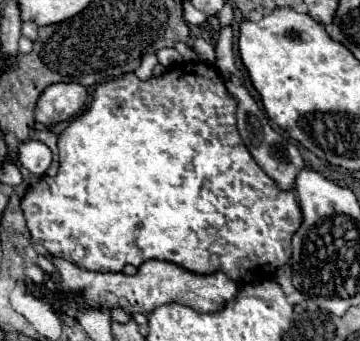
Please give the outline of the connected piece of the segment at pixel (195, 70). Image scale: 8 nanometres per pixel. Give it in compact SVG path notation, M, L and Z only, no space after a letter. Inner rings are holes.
M182 62L182 68L170 68L162 76L152 76L150 80L140 80L136 74L122 76L116 80L108 80L100 84L92 96L92 104L88 110L74 118L68 128L58 136L58 148L60 148L60 170L54 178L42 176L40 182L36 182L22 200L22 210L28 222L28 230L32 234L32 242L38 246L44 246L52 256L64 258L82 270L92 272L120 272L126 264L140 266L146 260L166 260L174 262L190 272L198 274L212 274L216 270L224 272L230 280L236 280L242 284L248 282L262 282L272 280L278 268L282 268L290 260L290 240L292 234L302 224L302 210L296 198L296 190L280 190L276 182L262 172L262 168L256 164L248 148L242 144L242 138L236 128L236 98L226 90L224 78L212 64L204 62Z

